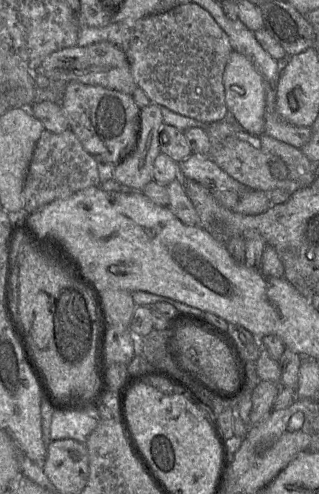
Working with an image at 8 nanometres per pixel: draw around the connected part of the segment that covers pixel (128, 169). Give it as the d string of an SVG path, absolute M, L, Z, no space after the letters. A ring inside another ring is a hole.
M150 104L141 109L136 149L117 164L114 172L116 181L139 192L153 181L154 161L160 154L160 128L163 124L159 106Z

